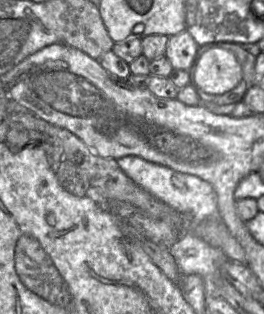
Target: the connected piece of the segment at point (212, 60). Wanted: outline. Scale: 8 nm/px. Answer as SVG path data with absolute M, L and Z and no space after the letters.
M209 48L194 67L197 87L211 95L226 95L243 79L243 70L235 55L226 49Z

